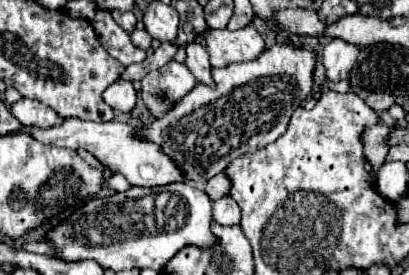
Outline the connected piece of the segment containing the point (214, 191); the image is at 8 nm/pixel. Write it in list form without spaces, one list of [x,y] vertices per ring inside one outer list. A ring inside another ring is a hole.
[[[224,173],[212,177],[208,183],[206,183],[206,195],[210,197],[210,201],[218,201],[220,197],[226,197],[228,191],[230,191],[230,181],[226,179]]]

